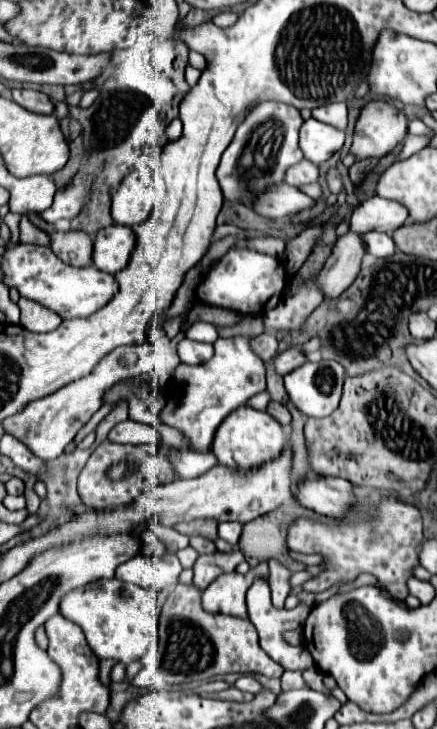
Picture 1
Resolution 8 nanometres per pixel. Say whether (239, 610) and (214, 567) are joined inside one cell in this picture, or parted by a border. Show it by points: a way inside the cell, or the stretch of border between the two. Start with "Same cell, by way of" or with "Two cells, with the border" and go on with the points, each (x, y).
Two cells, with the border (201, 592), (220, 575), (233, 573), (236, 570)

